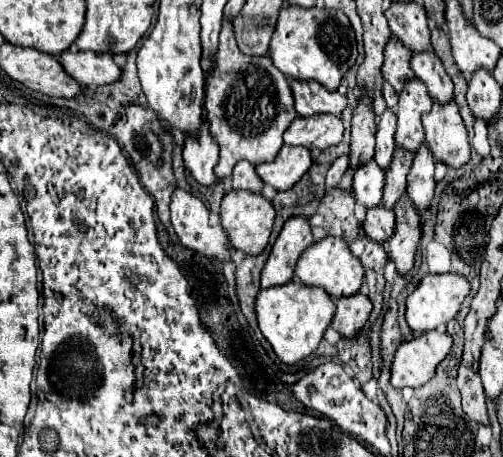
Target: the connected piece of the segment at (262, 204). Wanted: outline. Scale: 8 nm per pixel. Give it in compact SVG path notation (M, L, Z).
M231 190L225 194L221 202L221 224L223 230L227 232L229 244L231 248L241 250L247 256L259 256L259 252L265 250L271 236L273 220L275 220L275 210L271 202L267 202L261 194L251 194L247 190Z

